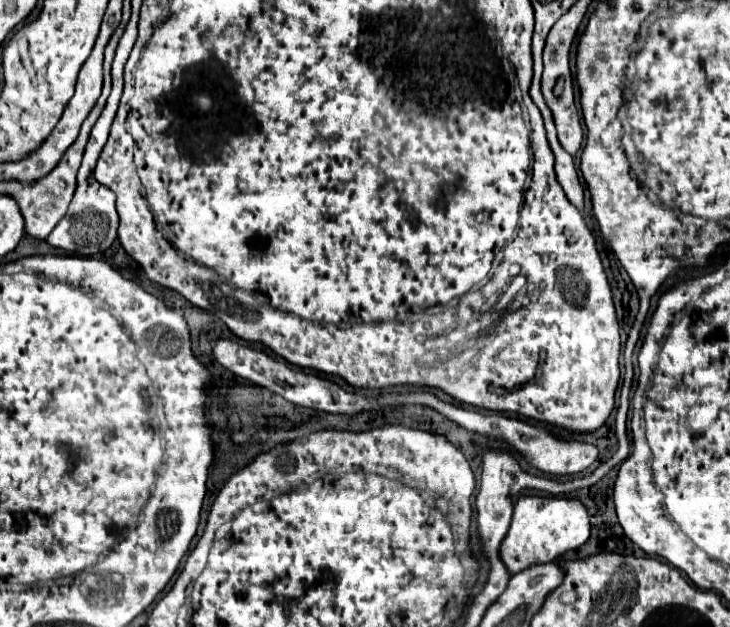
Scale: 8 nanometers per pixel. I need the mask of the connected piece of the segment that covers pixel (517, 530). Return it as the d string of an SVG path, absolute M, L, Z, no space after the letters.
M520 496L514 506L510 530L500 546L500 556L512 574L530 564L554 560L558 554L580 548L590 538L588 508L566 496Z

